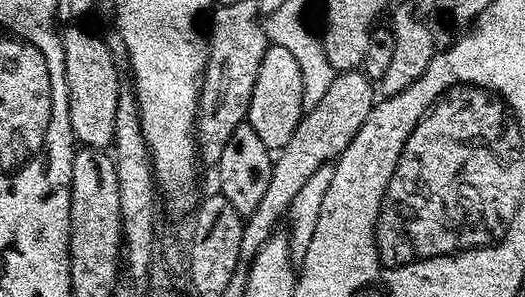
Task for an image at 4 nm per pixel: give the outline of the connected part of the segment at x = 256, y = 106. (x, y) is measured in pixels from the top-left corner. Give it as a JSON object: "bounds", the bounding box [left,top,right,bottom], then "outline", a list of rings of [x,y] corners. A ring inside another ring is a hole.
{"bounds":[247,44,305,150],"outline":[[[270,44],[269,49],[263,54],[263,62],[259,62],[259,75],[255,78],[255,90],[251,90],[251,106],[247,117],[251,130],[255,130],[255,134],[259,134],[263,146],[267,146],[271,150],[280,150],[283,146],[287,146],[291,134],[295,134],[295,126],[299,126],[299,122],[305,113],[303,73],[299,71],[298,60],[284,46]]]}

